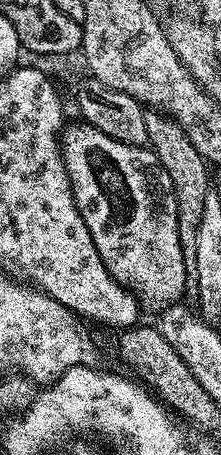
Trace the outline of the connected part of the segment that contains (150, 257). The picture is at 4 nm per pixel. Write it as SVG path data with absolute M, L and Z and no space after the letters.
M65 126L62 132L64 164L78 213L82 213L82 221L86 221L86 229L90 229L90 237L108 272L138 299L153 303L156 309L177 302L186 291L186 265L178 237L178 201L170 177L147 146L131 147L96 127L79 126Z

